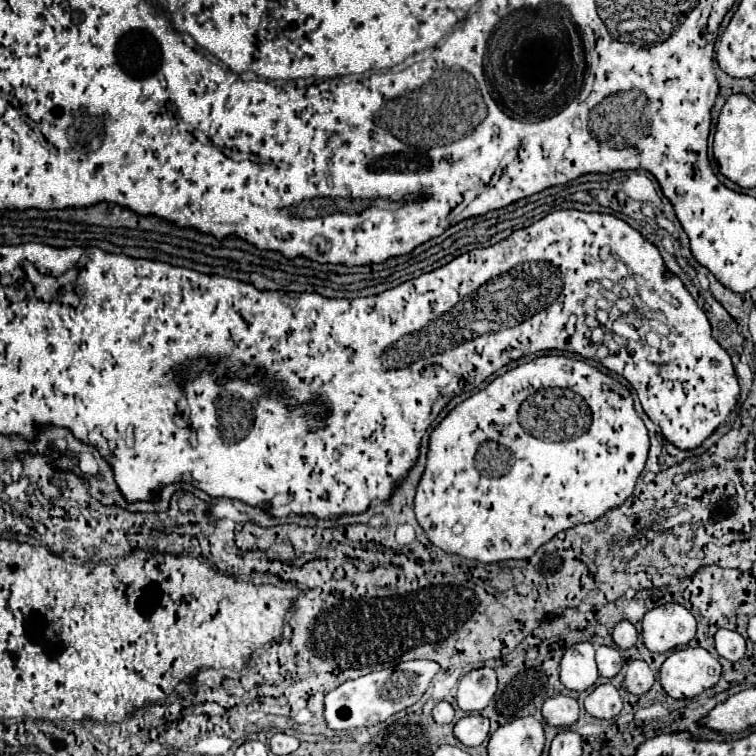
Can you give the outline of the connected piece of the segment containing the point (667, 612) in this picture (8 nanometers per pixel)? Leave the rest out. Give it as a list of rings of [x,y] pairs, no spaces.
[[[665,603],[645,613],[643,617],[643,641],[653,653],[671,651],[687,645],[695,637],[697,621],[679,603]]]

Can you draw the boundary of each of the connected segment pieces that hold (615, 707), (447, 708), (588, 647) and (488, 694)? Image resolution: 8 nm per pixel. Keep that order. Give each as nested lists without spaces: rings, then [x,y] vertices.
[[[599,685],[593,693],[585,699],[585,709],[589,715],[597,719],[613,719],[623,707],[621,695],[613,685]]]
[[[441,701],[433,707],[433,719],[437,723],[451,723],[453,721],[453,707],[447,701]]]
[[[577,643],[569,647],[559,663],[561,683],[571,691],[585,691],[597,681],[595,647],[591,643]]]
[[[491,667],[473,669],[459,683],[457,703],[463,711],[475,713],[475,711],[481,711],[487,707],[487,703],[495,695],[495,691],[497,691],[495,669],[491,669]]]

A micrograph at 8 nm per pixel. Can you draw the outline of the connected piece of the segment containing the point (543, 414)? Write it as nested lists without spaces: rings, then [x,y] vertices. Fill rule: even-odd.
[[[545,355],[537,357],[529,363],[523,363],[499,377],[495,377],[485,389],[477,391],[463,403],[459,403],[437,429],[431,433],[429,453],[427,453],[427,465],[425,473],[419,481],[417,495],[415,495],[415,515],[423,531],[427,533],[429,541],[437,547],[441,547],[445,553],[457,553],[467,559],[475,559],[481,563],[495,563],[495,561],[507,561],[507,559],[529,559],[543,543],[547,543],[551,537],[555,537],[559,531],[571,529],[579,523],[591,523],[599,517],[603,517],[609,509],[619,507],[635,489],[635,481],[641,475],[645,461],[649,453],[649,437],[643,419],[633,409],[631,393],[625,385],[611,379],[609,375],[597,371],[585,361],[569,359],[563,355]],[[551,387],[567,387],[573,393],[581,393],[581,397],[587,401],[571,401],[571,397],[557,397]]]

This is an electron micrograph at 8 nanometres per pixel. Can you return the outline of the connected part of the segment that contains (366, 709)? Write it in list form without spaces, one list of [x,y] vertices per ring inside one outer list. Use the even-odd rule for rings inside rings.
[[[429,659],[405,661],[397,669],[383,669],[363,675],[353,681],[345,681],[341,687],[329,691],[325,695],[325,721],[331,729],[351,729],[351,727],[371,727],[387,717],[411,707],[417,703],[431,679],[439,671],[439,663]]]

